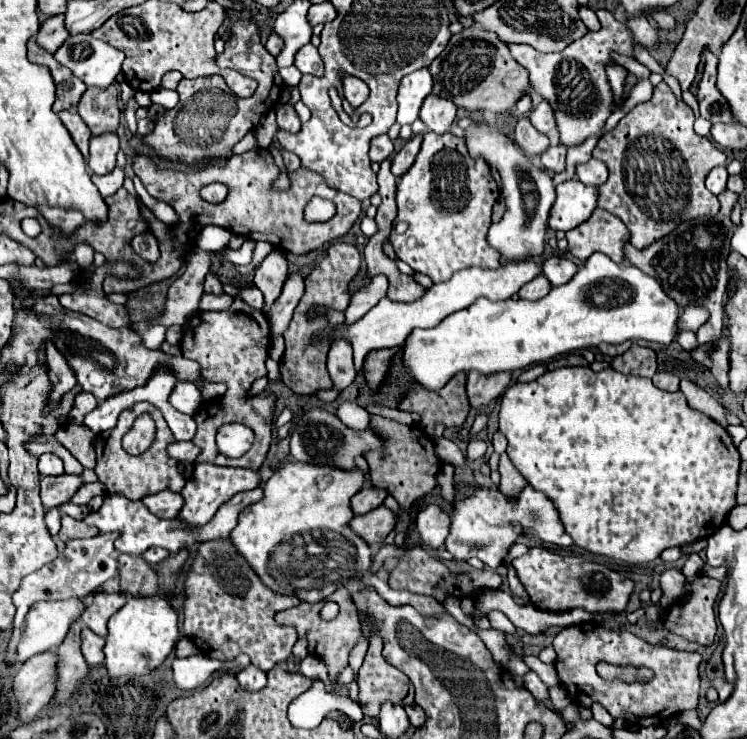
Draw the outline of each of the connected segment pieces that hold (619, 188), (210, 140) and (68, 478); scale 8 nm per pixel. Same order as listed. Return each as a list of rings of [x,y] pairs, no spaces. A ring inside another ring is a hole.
[[[661,81],[651,101],[635,105],[593,149],[593,157],[609,169],[609,179],[599,187],[597,207],[617,215],[627,225],[635,249],[645,249],[663,239],[685,219],[715,217],[719,213],[715,195],[725,191],[727,185],[725,153],[707,137],[697,135],[693,123],[691,107],[675,99],[667,83]],[[639,205],[651,205],[651,217]]]
[[[237,21],[231,29],[231,37],[225,43],[225,51],[215,57],[215,63],[219,69],[231,67],[239,69],[235,65],[237,55],[257,57],[259,67],[251,69],[245,65],[241,73],[253,77],[259,85],[257,91],[251,95],[251,99],[239,99],[235,93],[227,87],[221,75],[211,77],[197,77],[197,79],[181,79],[179,81],[179,103],[173,109],[167,109],[163,117],[155,119],[155,127],[151,133],[143,135],[143,145],[151,147],[159,157],[169,161],[179,161],[185,165],[201,165],[207,159],[213,161],[225,161],[233,157],[233,147],[245,137],[247,131],[255,129],[261,121],[261,117],[279,101],[279,85],[277,85],[277,65],[275,57],[263,47],[259,39],[259,29],[253,21]]]
[[[85,469],[81,477],[75,475],[59,475],[59,477],[41,477],[41,499],[43,505],[49,507],[59,507],[67,503],[73,493],[81,487],[81,483],[93,483],[97,481],[97,475],[93,469]]]

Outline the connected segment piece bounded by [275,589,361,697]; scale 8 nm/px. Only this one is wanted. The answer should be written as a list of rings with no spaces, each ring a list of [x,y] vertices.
[[[337,589],[335,593],[331,593],[327,597],[327,601],[337,601],[339,603],[339,615],[333,621],[321,621],[319,619],[319,611],[323,607],[323,603],[299,603],[295,609],[285,609],[283,613],[275,615],[275,621],[279,621],[279,625],[295,625],[299,637],[303,637],[305,631],[305,639],[307,639],[307,651],[309,655],[317,655],[325,667],[329,669],[329,677],[333,681],[333,695],[335,697],[349,697],[349,687],[347,685],[339,685],[337,683],[337,675],[349,665],[349,653],[351,649],[357,645],[357,639],[361,637],[361,623],[357,619],[357,611],[355,605],[347,593],[347,589]]]

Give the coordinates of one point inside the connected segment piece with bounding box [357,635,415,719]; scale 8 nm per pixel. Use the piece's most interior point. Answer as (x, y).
(378, 682)

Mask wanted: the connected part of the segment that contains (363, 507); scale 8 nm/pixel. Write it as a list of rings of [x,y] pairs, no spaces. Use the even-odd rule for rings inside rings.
[[[363,487],[359,493],[355,493],[355,497],[351,497],[351,511],[355,515],[365,515],[367,511],[373,511],[375,507],[379,507],[385,497],[387,497],[387,491],[383,489]]]

